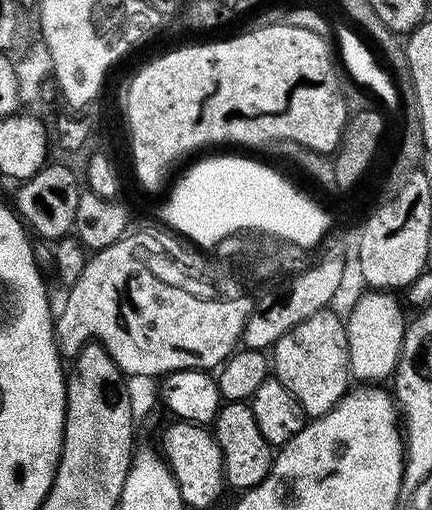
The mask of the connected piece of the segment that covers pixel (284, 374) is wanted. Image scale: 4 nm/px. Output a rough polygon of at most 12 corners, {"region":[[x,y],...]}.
{"region":[[313,313],[276,341],[274,378],[309,417],[352,386],[347,325]]}

